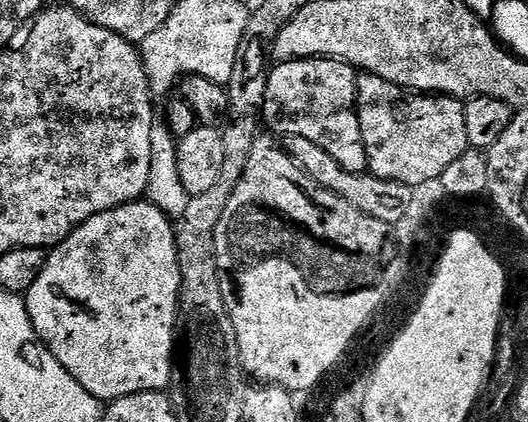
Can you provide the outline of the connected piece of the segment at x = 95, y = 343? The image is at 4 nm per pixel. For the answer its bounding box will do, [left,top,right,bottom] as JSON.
[25,200,181,404]

